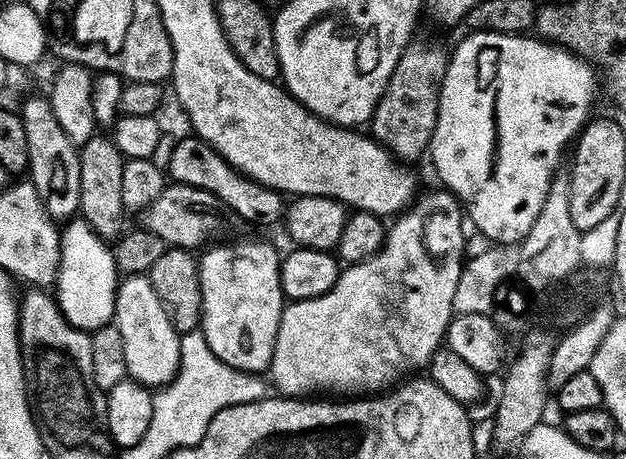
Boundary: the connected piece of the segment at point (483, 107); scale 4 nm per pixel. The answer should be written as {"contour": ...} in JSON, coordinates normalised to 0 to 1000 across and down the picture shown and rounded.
{"contour":[[[749,70],[748,81],[741,81],[735,89],[735,100],[727,109],[720,109],[716,126],[716,153],[709,166],[709,179],[706,181],[706,198],[703,200],[703,231],[700,233],[700,268],[696,270],[696,283],[690,296],[690,312],[687,318],[687,344],[696,357],[696,377],[704,386],[708,401],[727,423],[728,431],[740,447],[749,484],[760,490],[757,492],[765,505],[776,510],[789,529],[829,529],[837,523],[837,516],[847,503],[847,495],[853,486],[855,477],[859,477],[859,466],[866,460],[866,444],[872,442],[872,416],[879,407],[885,379],[890,375],[891,362],[888,357],[895,351],[895,340],[901,333],[901,322],[909,322],[911,309],[925,292],[927,283],[939,270],[942,261],[942,248],[939,244],[946,237],[946,227],[952,220],[952,194],[955,203],[955,159],[947,144],[941,142],[938,133],[920,122],[919,115],[909,115],[907,109],[893,105],[855,76],[826,76],[823,72],[756,72]]]}

